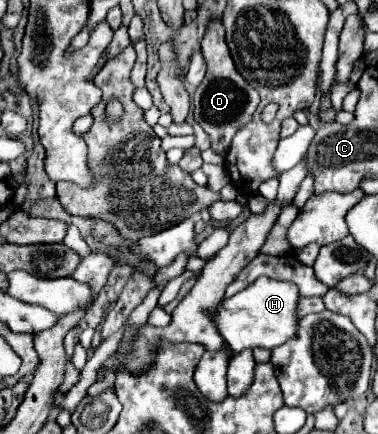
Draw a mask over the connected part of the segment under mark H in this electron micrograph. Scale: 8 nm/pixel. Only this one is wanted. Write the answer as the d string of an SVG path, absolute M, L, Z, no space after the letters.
M258 278L254 284L240 290L232 298L222 300L214 310L208 312L208 316L216 322L220 336L228 342L234 354L258 346L272 350L284 344L296 332L298 324L296 300L298 300L298 288L294 284L270 278Z

